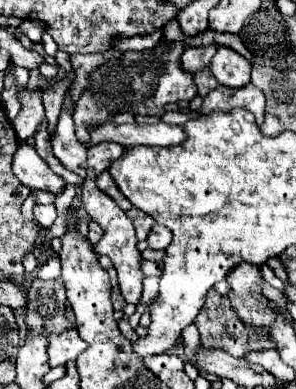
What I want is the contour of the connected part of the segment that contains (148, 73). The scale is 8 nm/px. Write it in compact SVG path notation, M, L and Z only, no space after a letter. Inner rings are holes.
M161 41L155 49L141 51L141 53L127 51L121 59L109 61L103 67L99 67L99 71L95 71L91 75L87 89L79 97L77 107L75 107L73 119L75 119L79 141L87 141L89 139L89 131L87 131L89 125L111 121L111 117L115 113L129 111L129 113L139 113L139 115L157 115L157 117L161 117L165 113L165 105L177 103L177 101L191 101L197 95L197 85L193 83L193 75L187 73L187 71L183 71L181 65L179 65L179 59L181 59L183 49L185 49L185 45L181 41L179 43L177 41Z

